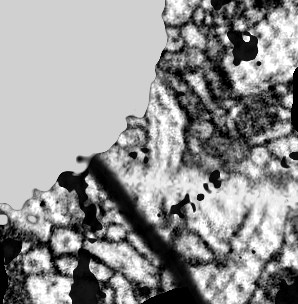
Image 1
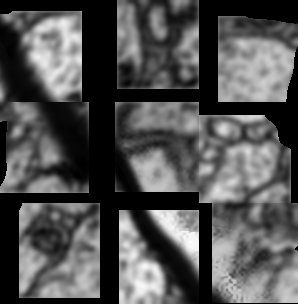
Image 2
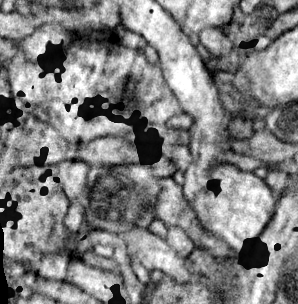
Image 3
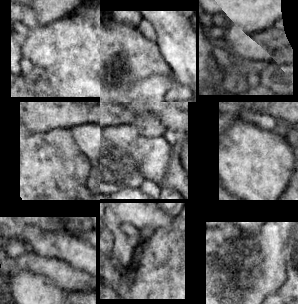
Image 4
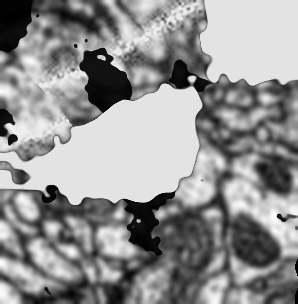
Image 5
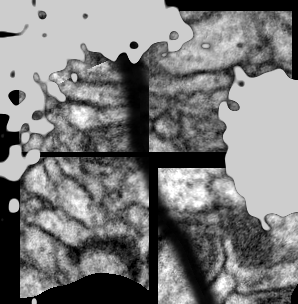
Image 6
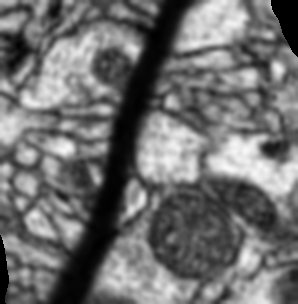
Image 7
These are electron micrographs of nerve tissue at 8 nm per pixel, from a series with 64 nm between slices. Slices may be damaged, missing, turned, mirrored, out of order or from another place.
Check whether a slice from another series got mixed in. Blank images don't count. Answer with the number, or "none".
2

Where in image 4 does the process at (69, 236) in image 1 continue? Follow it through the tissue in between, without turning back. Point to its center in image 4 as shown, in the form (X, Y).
(43, 241)

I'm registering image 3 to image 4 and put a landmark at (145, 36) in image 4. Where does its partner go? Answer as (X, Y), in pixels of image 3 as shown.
(149, 62)

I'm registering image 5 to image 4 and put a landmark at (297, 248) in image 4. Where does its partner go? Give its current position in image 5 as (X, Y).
(240, 234)

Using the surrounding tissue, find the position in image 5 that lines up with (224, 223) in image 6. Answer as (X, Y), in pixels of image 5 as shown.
(221, 219)

